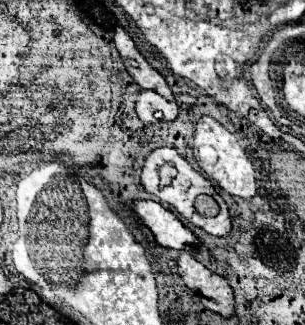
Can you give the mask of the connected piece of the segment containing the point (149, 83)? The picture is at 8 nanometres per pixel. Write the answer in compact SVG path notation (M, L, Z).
M117 26L115 28L115 38L113 38L125 66L127 66L127 72L133 76L133 80L143 88L143 90L155 90L157 94L161 94L163 98L167 98L169 102L175 100L171 88L167 86L165 78L143 58L143 54L137 50L133 38L121 28Z

